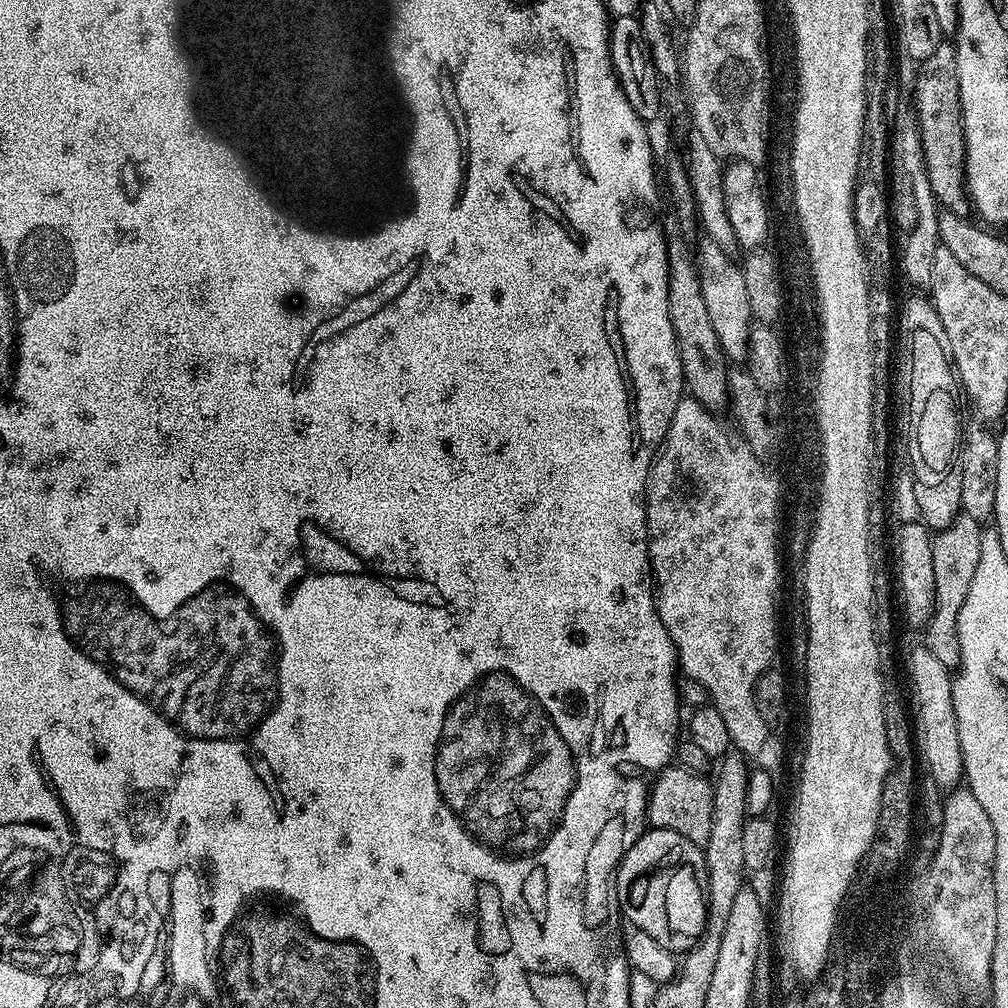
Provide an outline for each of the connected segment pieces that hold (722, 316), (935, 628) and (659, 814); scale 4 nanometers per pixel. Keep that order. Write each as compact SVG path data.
M707 238L701 239L700 256L695 257L696 271L700 273L700 285L702 286L702 299L706 301L706 311L710 313L710 322L714 326L714 334L718 334L718 342L722 346L725 357L732 362L740 362L748 355L748 333L750 331L750 321L753 319L750 298L746 298L746 278L743 267L739 263L732 261L733 257L722 250Z
M966 515L954 517L947 528L939 529L932 538L934 554L934 586L936 587L936 609L923 629L923 643L950 670L960 662L958 646L958 610L962 610L962 602L966 602L966 594L970 594L970 584L974 582L974 572L978 570L978 560L982 555L981 521Z
M679 766L665 768L650 785L647 823L654 828L674 830L695 844L707 844L710 838L710 822L714 818L712 785L713 781L699 772L691 772Z

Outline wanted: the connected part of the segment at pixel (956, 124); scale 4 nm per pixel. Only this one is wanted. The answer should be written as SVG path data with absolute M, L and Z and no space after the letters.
M942 42L930 58L919 61L916 72L916 124L920 127L924 169L930 178L939 207L959 216L968 216L970 201L964 179L964 127L960 109L958 90L958 66L956 65L956 45Z

